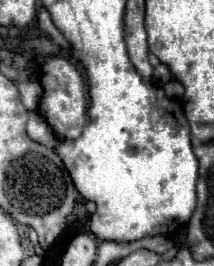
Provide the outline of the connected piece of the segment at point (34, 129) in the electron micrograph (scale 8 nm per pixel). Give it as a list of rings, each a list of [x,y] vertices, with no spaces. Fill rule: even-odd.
[[[36,110],[30,112],[30,120],[28,120],[28,136],[34,140],[34,142],[40,142],[44,146],[58,146],[60,140],[52,138],[52,130],[48,130],[48,124],[44,122],[44,118],[36,118]]]

